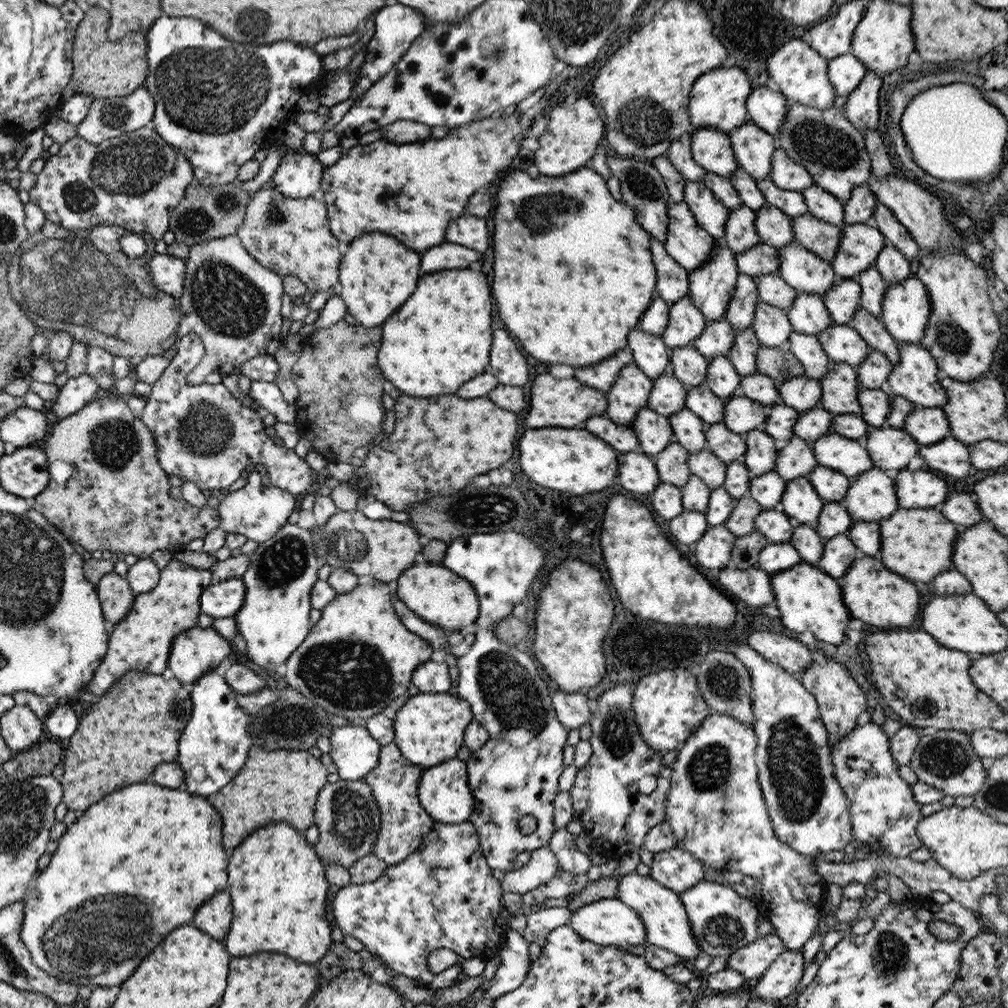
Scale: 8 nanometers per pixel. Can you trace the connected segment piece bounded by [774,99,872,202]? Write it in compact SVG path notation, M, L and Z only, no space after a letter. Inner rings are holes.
M788 99L785 100L785 105L787 114L779 126L779 134L774 137L776 147L785 151L785 155L793 162L803 166L817 186L835 199L847 201L849 192L872 176L863 134L845 118L843 110L836 106L817 110Z

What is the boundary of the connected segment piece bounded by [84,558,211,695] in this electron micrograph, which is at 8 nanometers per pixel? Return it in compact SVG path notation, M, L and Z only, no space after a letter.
M172 558L158 573L155 588L134 596L130 612L108 631L107 652L84 692L101 695L129 671L160 675L167 668L167 656L175 635L197 626L199 594L209 585L211 571L197 569Z

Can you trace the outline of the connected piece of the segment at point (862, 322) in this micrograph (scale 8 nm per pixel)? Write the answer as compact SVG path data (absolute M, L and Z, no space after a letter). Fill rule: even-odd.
M860 307L855 310L849 326L857 331L869 349L883 354L892 366L899 363L897 341L883 328L883 323L878 317L874 317L865 308Z

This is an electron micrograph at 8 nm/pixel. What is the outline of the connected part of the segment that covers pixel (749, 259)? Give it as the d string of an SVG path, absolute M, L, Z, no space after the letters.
M760 243L734 257L736 270L740 274L745 274L753 279L769 274L778 275L779 252L771 246Z

